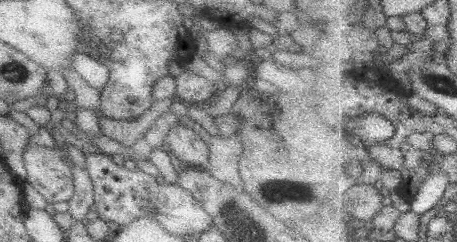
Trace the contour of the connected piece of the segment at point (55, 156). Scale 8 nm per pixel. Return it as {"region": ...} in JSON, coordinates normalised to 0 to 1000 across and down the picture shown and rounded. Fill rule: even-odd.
{"region":[[[61,591],[48,632],[57,711],[55,752],[66,760],[103,839],[144,835],[160,806],[160,723],[140,674],[144,620]]]}

